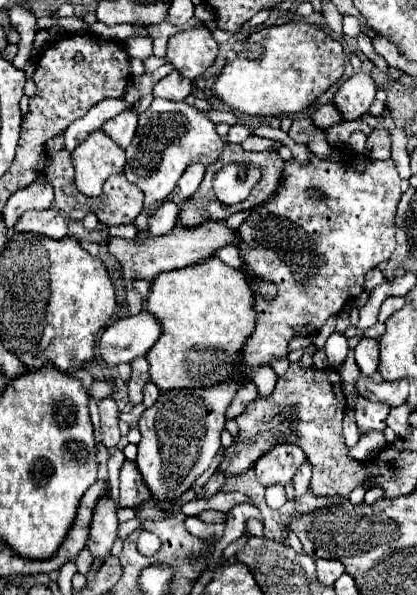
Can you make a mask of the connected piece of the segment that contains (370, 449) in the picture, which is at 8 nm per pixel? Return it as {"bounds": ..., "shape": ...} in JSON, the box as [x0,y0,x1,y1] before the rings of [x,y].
{"bounds":[349,432,385,460],"shape":[[[367,432],[367,434],[361,434],[361,440],[357,442],[357,446],[350,449],[349,456],[357,458],[357,460],[371,460],[381,452],[383,446],[385,446],[385,434],[383,432],[379,432],[379,434]]]}

